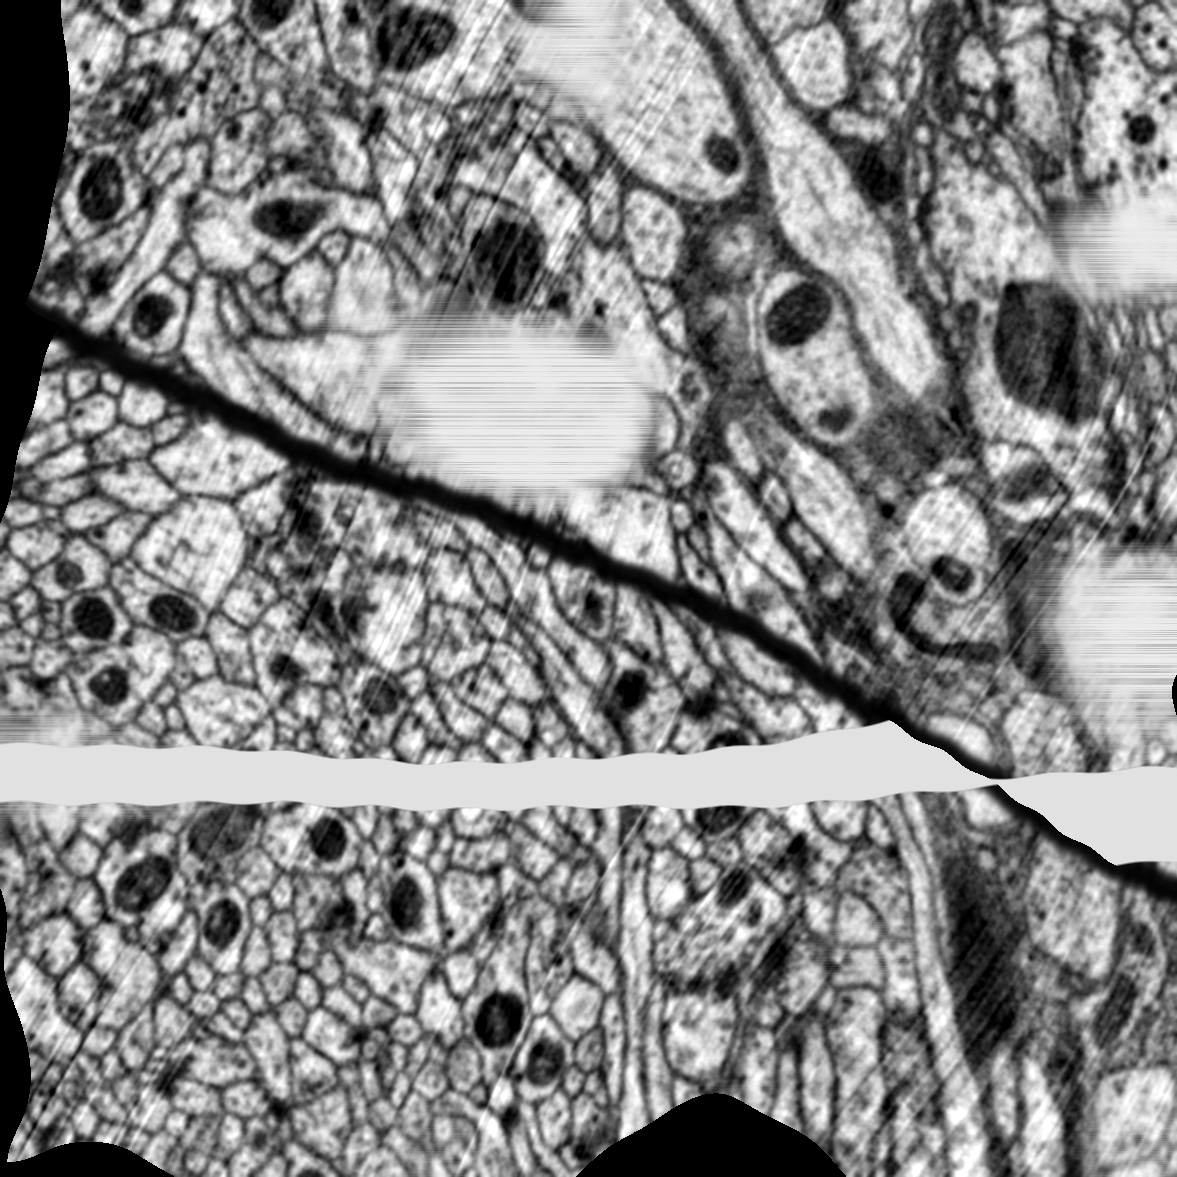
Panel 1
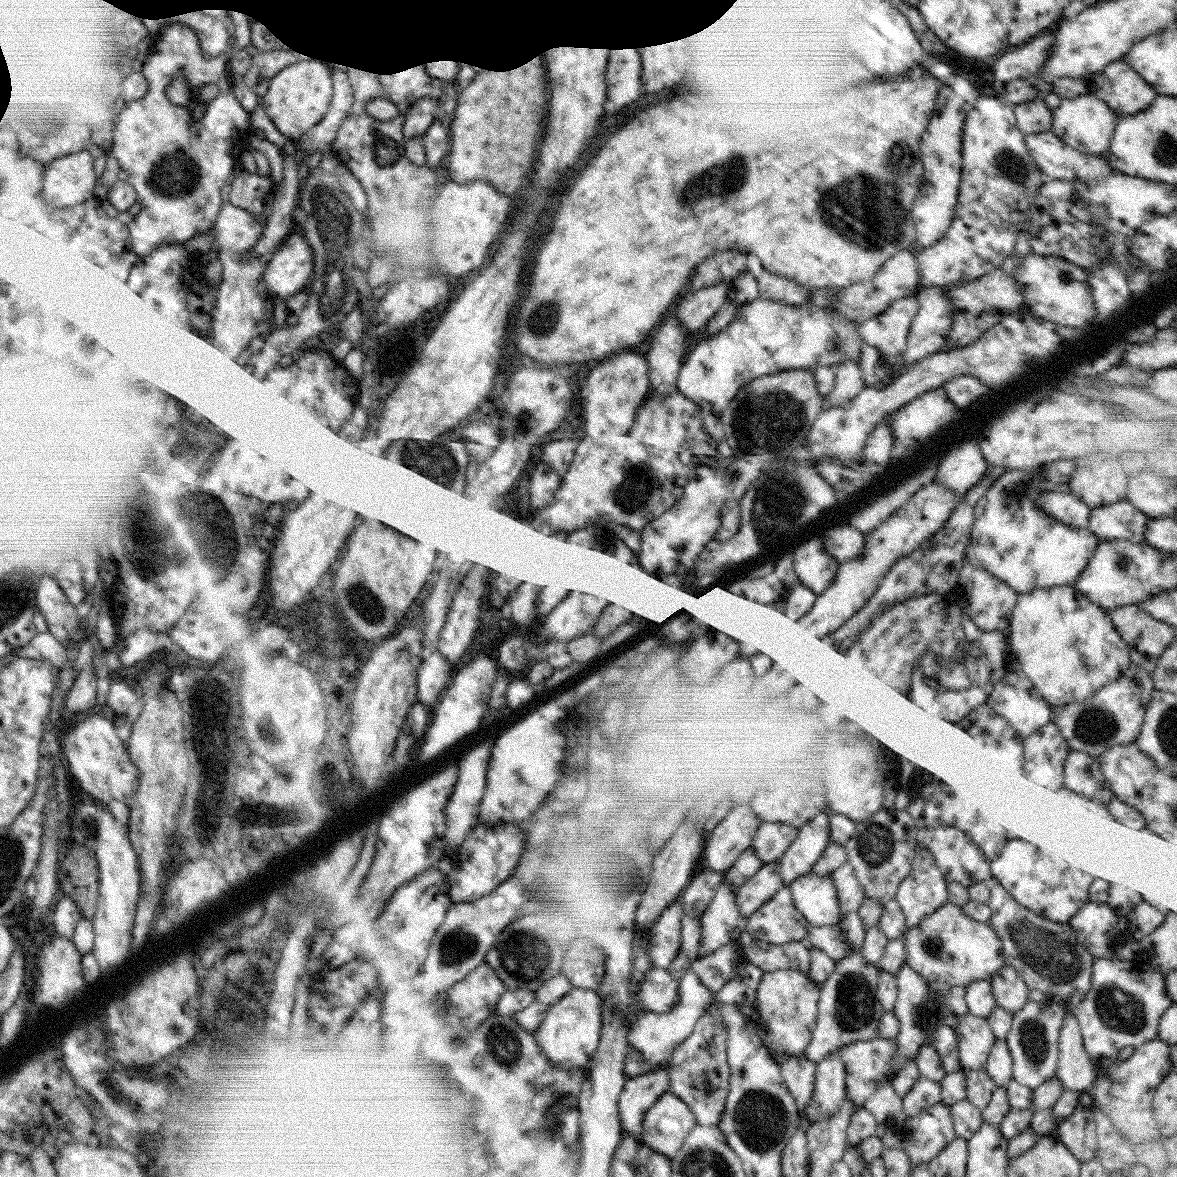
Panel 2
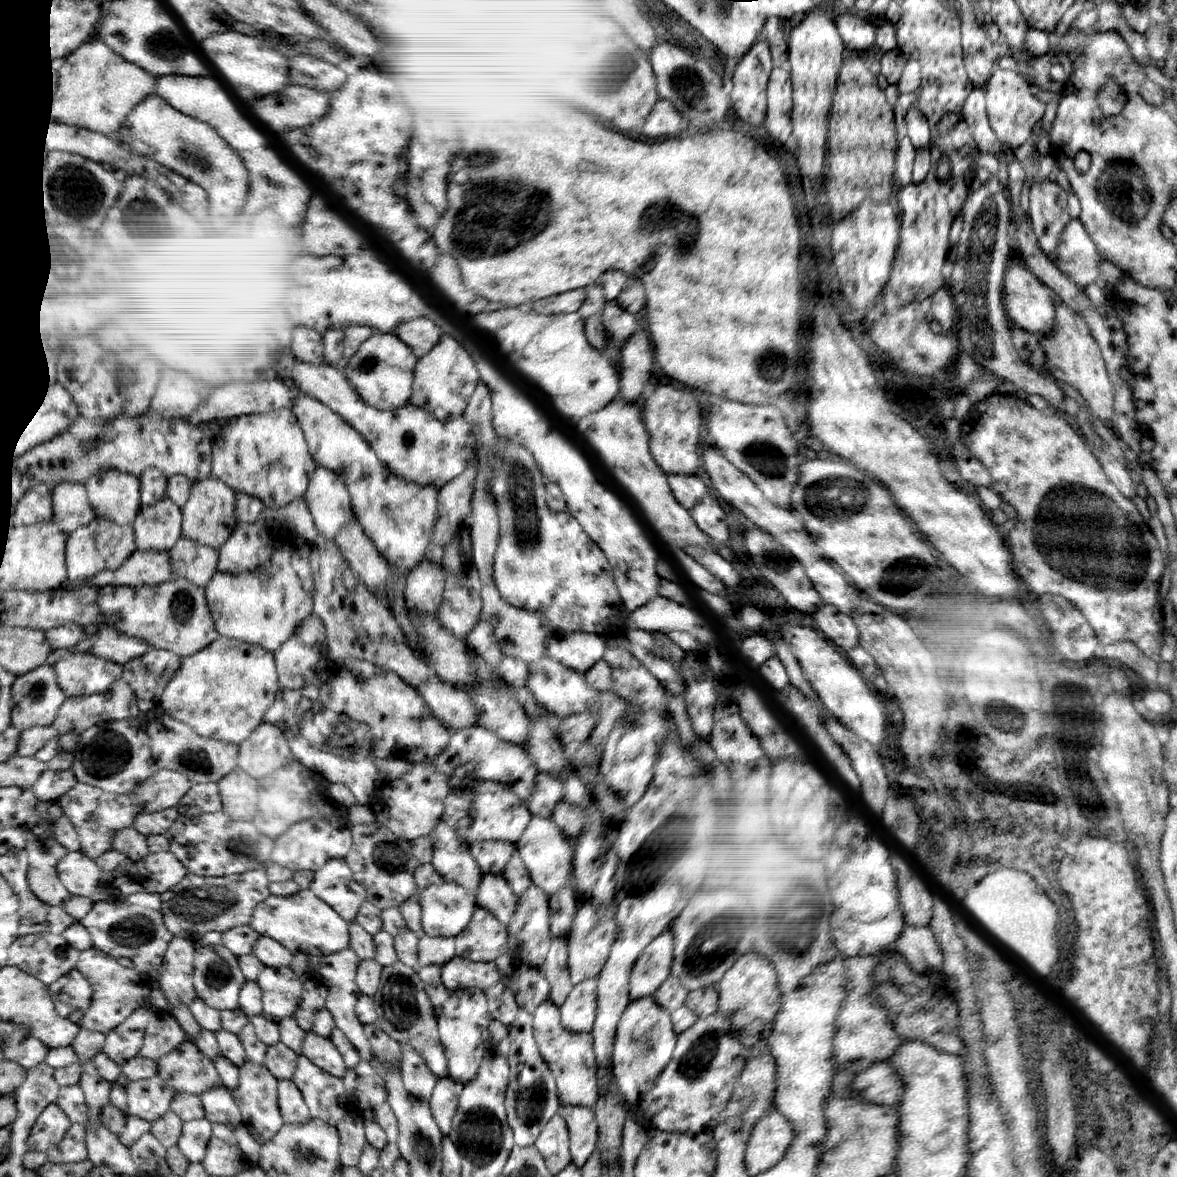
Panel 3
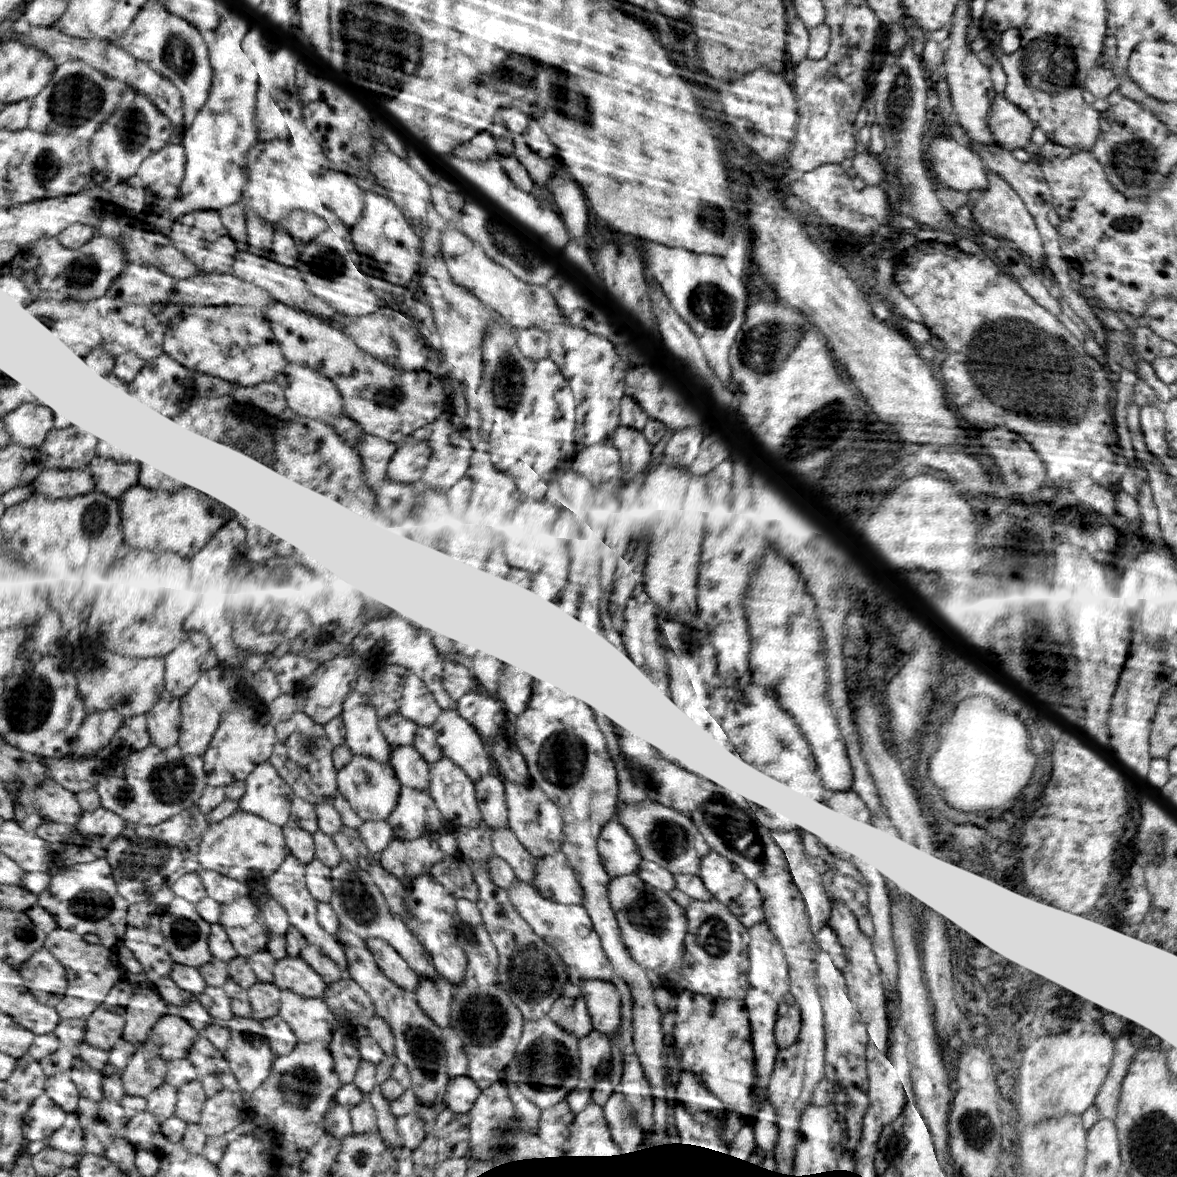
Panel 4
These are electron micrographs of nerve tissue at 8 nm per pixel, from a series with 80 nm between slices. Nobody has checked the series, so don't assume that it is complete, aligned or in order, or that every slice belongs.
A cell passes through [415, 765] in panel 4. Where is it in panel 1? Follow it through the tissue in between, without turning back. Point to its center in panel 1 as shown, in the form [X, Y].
[514, 757]

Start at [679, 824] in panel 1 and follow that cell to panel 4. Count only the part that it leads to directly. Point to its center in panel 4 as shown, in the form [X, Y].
[620, 853]

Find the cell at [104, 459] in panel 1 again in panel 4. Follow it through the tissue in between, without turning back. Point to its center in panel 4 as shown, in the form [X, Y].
[114, 479]

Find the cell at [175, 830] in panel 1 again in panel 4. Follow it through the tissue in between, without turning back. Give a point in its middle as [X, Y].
[101, 826]

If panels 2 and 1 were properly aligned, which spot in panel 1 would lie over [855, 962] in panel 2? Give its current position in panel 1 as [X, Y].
[408, 861]

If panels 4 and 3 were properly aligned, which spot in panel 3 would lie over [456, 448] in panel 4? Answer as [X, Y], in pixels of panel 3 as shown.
[465, 577]

